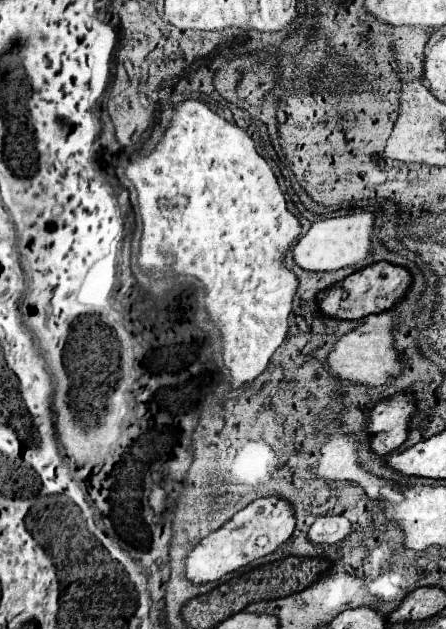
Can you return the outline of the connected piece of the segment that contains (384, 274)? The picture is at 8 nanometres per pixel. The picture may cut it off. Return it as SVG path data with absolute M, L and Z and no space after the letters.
M377 262L369 264L353 274L349 274L345 280L337 282L335 286L329 286L317 294L317 310L321 316L337 318L337 320L361 320L369 314L379 314L389 308L393 308L409 290L411 286L411 274L403 266L395 266L389 262Z

